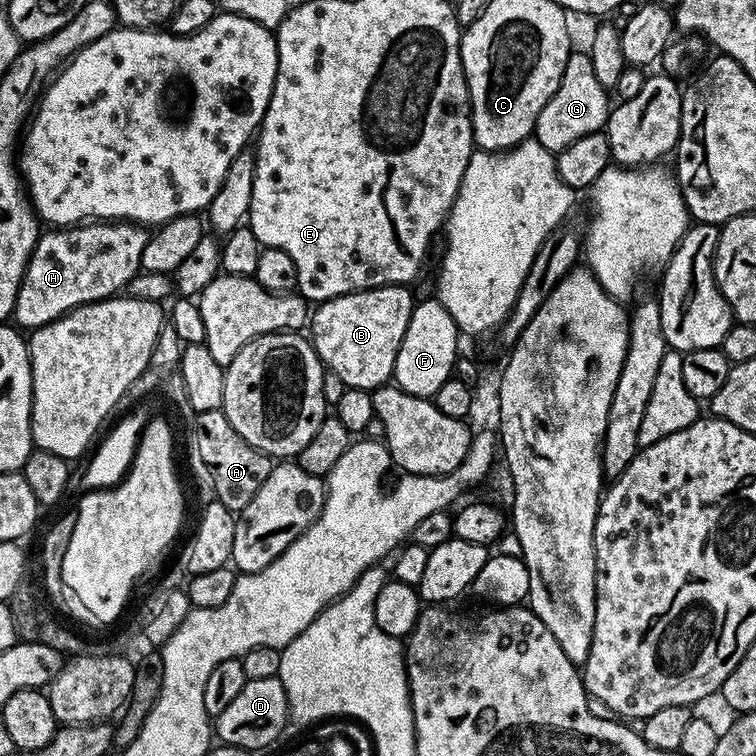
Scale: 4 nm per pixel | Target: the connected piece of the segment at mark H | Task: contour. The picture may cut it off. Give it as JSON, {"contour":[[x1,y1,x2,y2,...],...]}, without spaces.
{"contour":[[85,222,71,228,45,231,36,239,24,277,18,286,18,294,12,307,12,316,17,320,15,323,21,329,35,330,84,304,123,293,128,283,141,271,142,250,146,250,149,235,147,227,131,222]]}

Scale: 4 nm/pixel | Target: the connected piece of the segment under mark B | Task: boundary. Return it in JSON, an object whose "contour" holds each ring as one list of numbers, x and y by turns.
{"contour":[[387,284,381,288,367,288,365,292,351,292,333,300,325,300,320,308,310,316,310,339,312,347,320,356,320,362,329,373,332,372,341,380,344,388,366,388,375,390,387,385,393,379,397,369,396,359,402,346,402,338,406,334,406,326,410,322,410,314,414,307,413,289,398,284]]}

